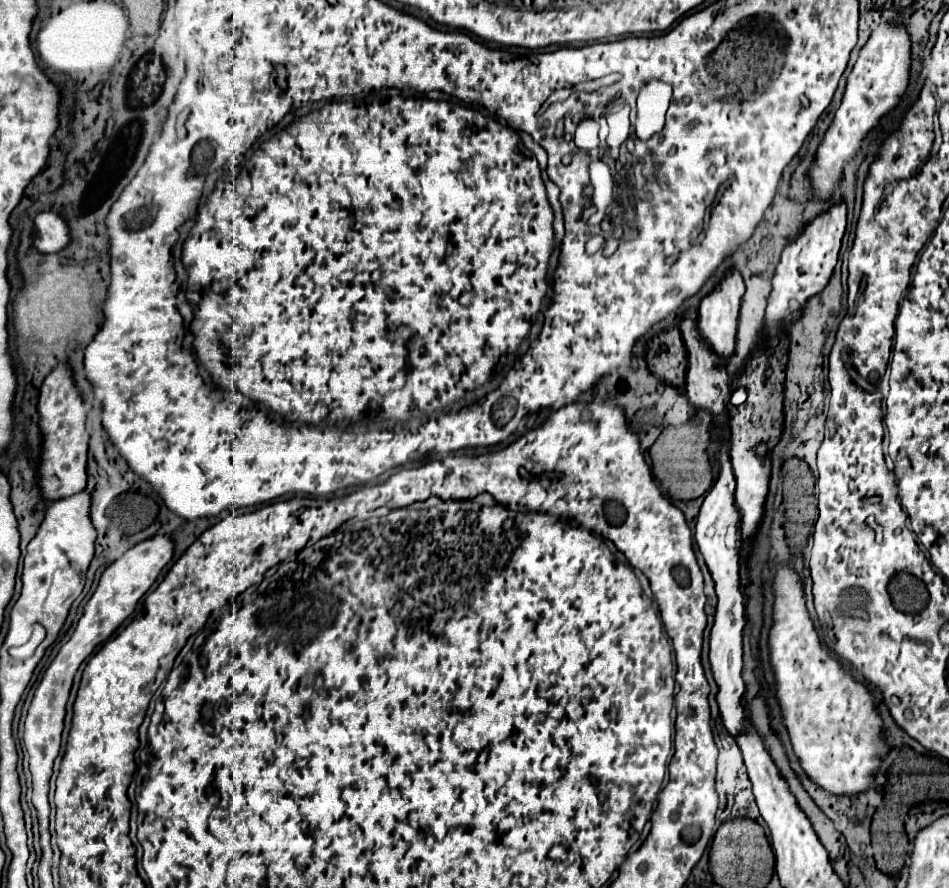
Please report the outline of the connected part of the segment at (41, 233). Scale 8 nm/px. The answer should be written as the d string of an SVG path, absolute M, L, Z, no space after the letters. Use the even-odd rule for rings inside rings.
M41 212L35 216L35 232L33 232L33 246L47 254L59 252L67 242L67 226L63 224L61 216L55 212Z

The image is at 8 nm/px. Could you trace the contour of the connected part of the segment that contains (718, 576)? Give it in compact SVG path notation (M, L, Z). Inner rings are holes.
M723 442L719 448L719 474L711 486L711 490L705 494L697 526L695 526L695 540L697 546L705 558L705 564L709 566L709 572L715 580L717 590L717 612L715 612L715 624L711 630L711 668L713 678L719 684L719 710L725 728L729 734L737 734L743 726L743 706L741 706L741 694L745 692L745 682L741 678L743 672L743 628L747 624L745 618L745 604L743 594L739 592L739 514L733 502L735 492L735 478L731 472L731 462L727 454L727 444Z

